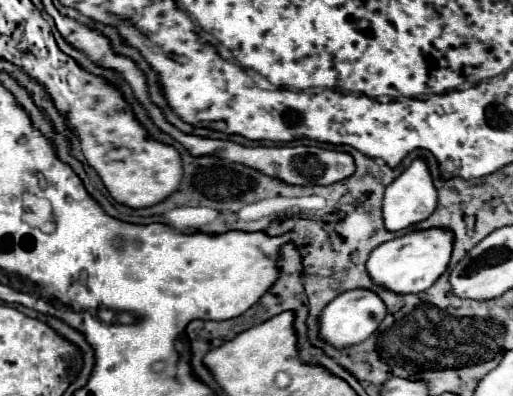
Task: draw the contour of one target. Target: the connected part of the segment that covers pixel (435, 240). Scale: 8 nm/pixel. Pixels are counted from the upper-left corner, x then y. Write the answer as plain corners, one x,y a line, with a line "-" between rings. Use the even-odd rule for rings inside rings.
448,229
414,231
404,237
392,239
376,247
366,261
366,275
378,289
392,291
396,295
412,295
426,291
444,271
452,255
454,235

